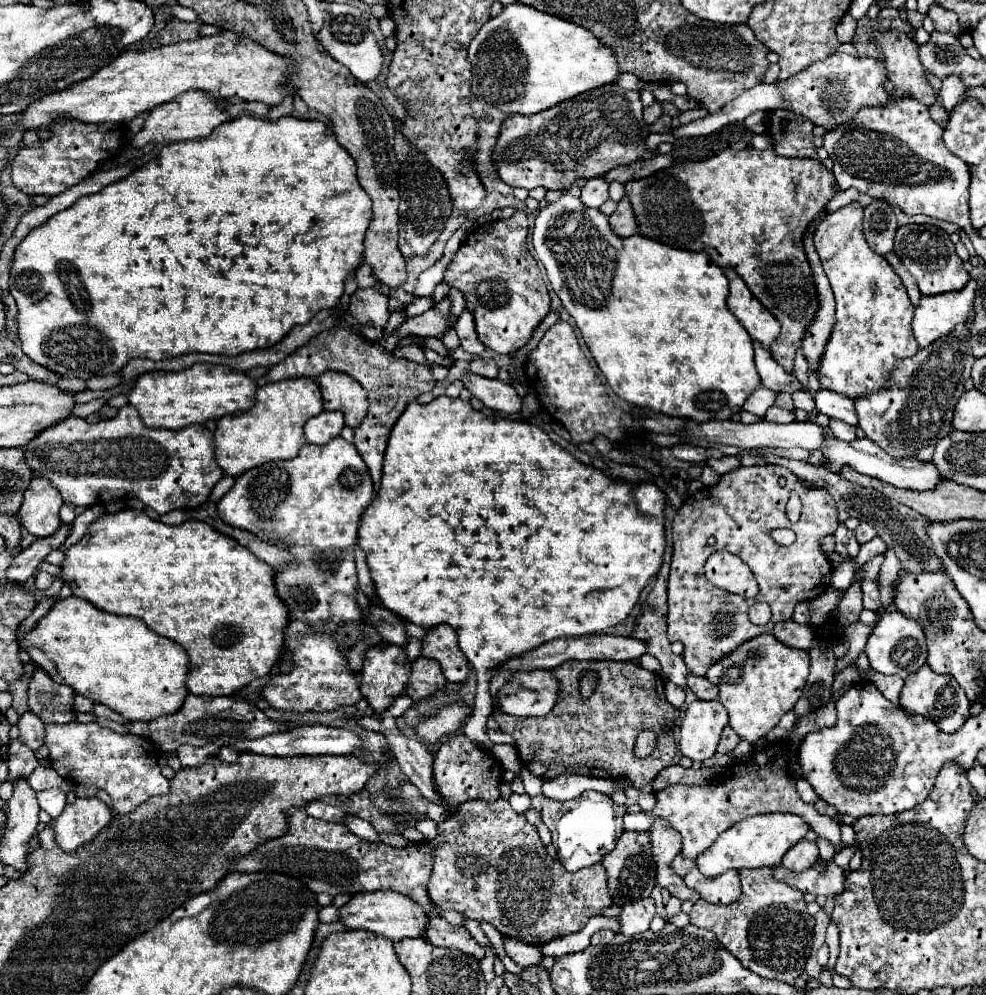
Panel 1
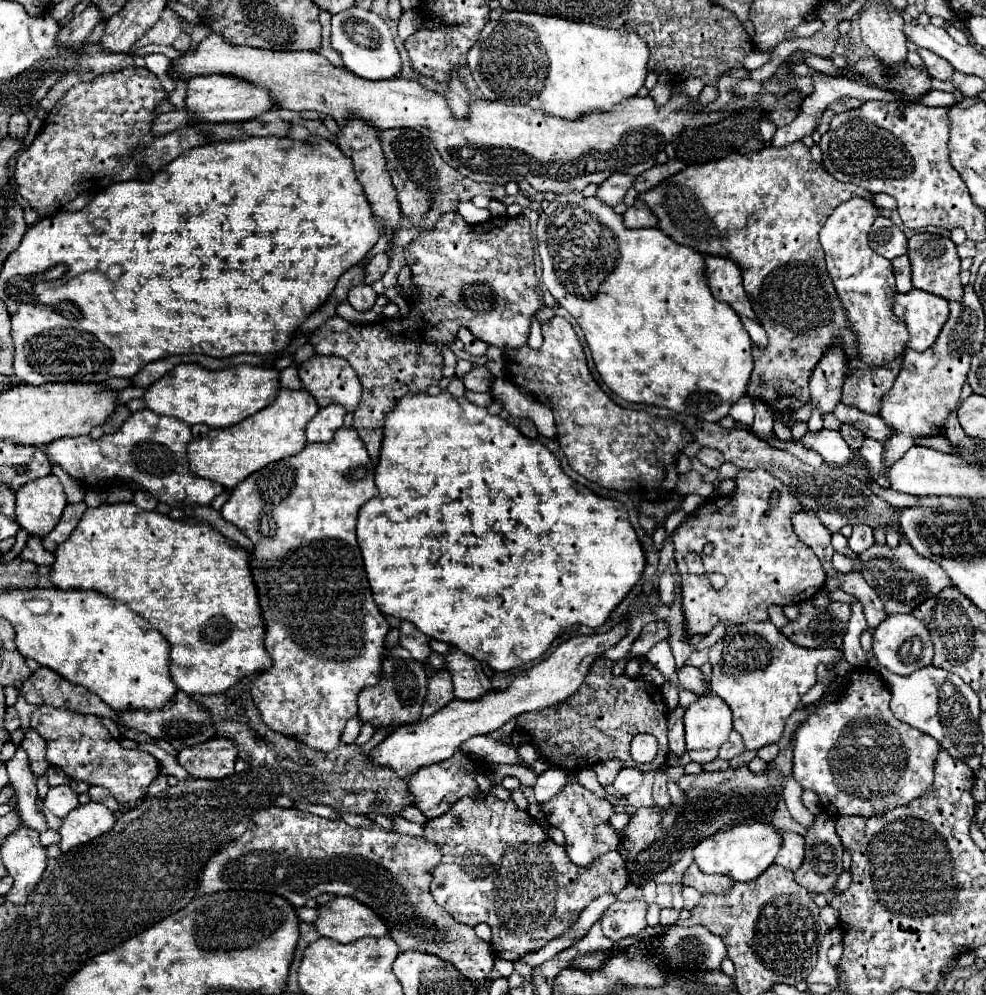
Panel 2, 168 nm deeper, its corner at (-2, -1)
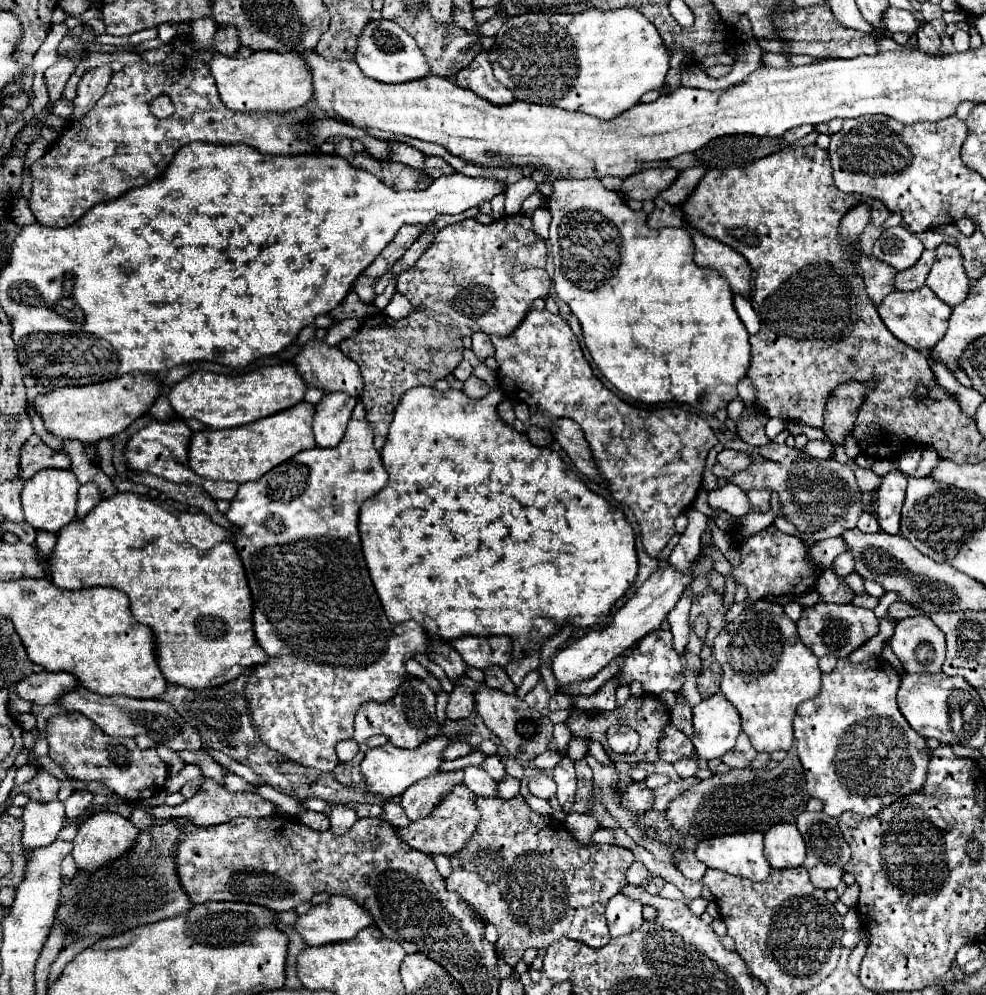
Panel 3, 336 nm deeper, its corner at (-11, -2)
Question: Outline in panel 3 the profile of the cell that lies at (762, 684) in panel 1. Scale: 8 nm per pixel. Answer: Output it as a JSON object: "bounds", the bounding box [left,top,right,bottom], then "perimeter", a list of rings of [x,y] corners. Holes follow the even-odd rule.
{"bounds":[714,611,822,753],"perimeter":[[[744,611],[738,615],[738,619],[728,623],[714,639],[714,657],[724,671],[720,691],[738,709],[742,717],[742,731],[750,737],[754,749],[766,751],[766,753],[780,751],[780,749],[788,751],[794,739],[792,723],[794,723],[794,713],[798,705],[806,699],[816,697],[822,685],[818,657],[800,641],[796,633],[796,623],[790,621],[786,615],[776,617],[766,611],[758,611],[758,613]]]}

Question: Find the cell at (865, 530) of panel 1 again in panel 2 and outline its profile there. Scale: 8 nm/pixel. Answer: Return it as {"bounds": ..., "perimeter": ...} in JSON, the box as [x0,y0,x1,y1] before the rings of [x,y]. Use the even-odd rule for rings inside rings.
{"bounds":[847,524,875,554],"perimeter":[[[857,524],[853,526],[853,534],[849,536],[847,540],[847,546],[853,554],[859,554],[863,550],[867,550],[871,544],[875,544],[875,538],[873,538],[873,530],[867,526],[867,524]]]}

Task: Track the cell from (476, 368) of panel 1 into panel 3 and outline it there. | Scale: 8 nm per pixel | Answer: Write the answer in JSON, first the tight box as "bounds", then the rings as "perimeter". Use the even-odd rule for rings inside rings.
{"bounds":[464,375,490,399],"perimeter":[[[470,375],[466,381],[464,381],[464,393],[470,397],[470,399],[482,399],[486,397],[490,391],[490,387],[486,385],[486,381]]]}

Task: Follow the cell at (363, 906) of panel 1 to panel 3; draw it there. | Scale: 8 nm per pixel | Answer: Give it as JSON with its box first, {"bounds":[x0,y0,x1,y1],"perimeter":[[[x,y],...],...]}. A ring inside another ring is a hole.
{"bounds":[294,895,372,945],"perimeter":[[[332,895],[328,901],[314,905],[306,915],[300,915],[294,927],[308,945],[324,945],[352,939],[368,925],[372,925],[368,909],[360,909],[348,897]]]}

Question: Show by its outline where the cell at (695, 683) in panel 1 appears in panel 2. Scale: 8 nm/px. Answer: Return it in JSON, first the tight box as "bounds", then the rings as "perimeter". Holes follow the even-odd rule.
{"bounds":[677,664,709,696],"perimeter":[[[685,664],[685,666],[681,666],[681,668],[677,670],[677,674],[679,674],[679,684],[681,684],[683,688],[687,688],[687,690],[699,694],[699,696],[709,692],[709,686],[705,684],[703,672],[701,672],[699,668],[693,668],[693,666]]]}

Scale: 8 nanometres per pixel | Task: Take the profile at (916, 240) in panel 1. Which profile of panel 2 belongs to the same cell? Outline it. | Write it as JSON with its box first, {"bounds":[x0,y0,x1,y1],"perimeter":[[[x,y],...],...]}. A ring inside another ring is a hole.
{"bounds":[909,234,963,300],"perimeter":[[[915,234],[909,238],[909,258],[911,258],[911,268],[913,268],[913,286],[917,290],[941,296],[945,300],[961,300],[963,296],[963,286],[959,282],[959,256],[957,248],[951,238],[943,238],[937,234]]]}

